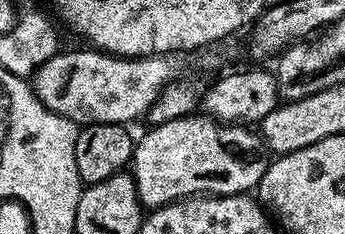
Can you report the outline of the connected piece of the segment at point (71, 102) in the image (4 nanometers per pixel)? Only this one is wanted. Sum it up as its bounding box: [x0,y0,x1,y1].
[30,49,185,124]

